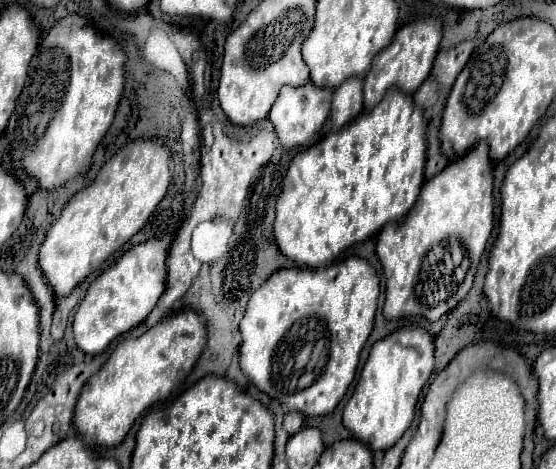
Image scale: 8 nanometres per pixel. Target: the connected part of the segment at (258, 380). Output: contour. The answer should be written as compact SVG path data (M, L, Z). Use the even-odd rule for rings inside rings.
M348 256L336 264L330 264L322 270L308 270L308 268L286 268L286 270L278 270L274 272L248 300L246 306L246 314L240 322L240 334L242 334L242 344L240 344L240 370L244 372L244 376L262 392L266 392L270 398L282 402L288 410L300 410L304 416L322 416L328 414L336 408L336 404L342 400L342 396L346 394L348 386L354 380L356 374L356 366L358 366L358 358L360 358L360 350L366 344L372 326L374 326L374 314L376 314L376 306L378 306L378 296L380 296L380 280L374 272L374 268L360 256Z

